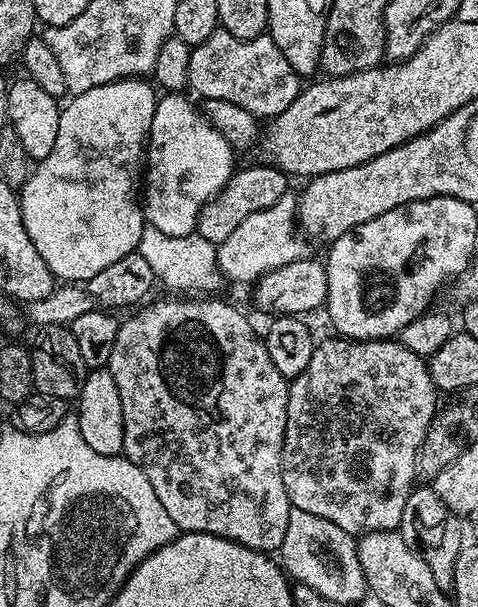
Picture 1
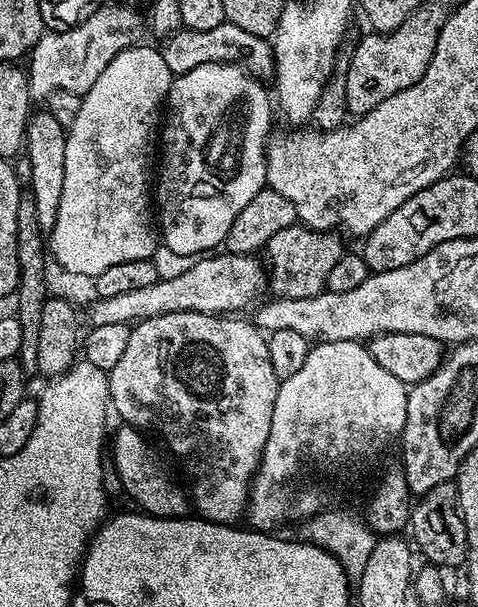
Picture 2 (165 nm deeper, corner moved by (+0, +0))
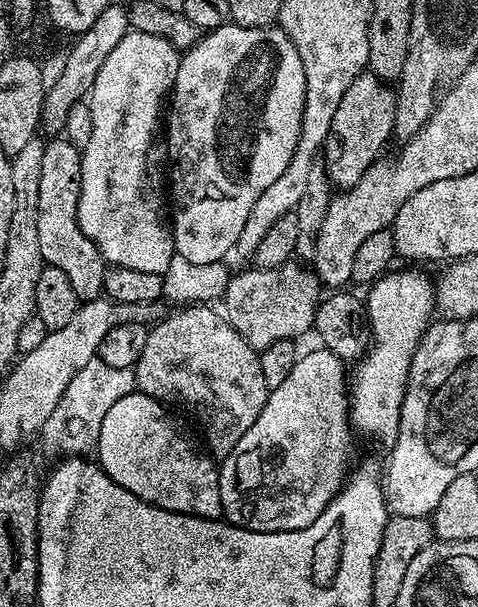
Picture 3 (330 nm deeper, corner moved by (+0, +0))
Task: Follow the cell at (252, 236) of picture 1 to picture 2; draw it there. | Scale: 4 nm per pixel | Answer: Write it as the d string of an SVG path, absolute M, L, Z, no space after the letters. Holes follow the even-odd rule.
M204 254L196 259L190 270L182 270L178 278L156 280L154 286L117 294L114 298L97 299L92 308L91 327L111 326L112 323L135 325L171 312L211 312L213 314L236 314L260 291L266 288L266 268L252 254Z

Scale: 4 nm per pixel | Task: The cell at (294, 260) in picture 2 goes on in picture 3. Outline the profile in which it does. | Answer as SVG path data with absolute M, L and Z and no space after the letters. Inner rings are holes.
M285 262L277 268L249 268L228 279L222 297L224 317L254 349L282 340L296 340L313 331L316 307L322 299L322 285L311 267L300 262Z

